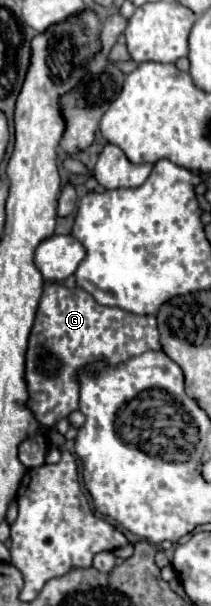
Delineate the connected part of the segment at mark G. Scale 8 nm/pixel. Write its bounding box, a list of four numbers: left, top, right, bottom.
[26,283,162,427]

